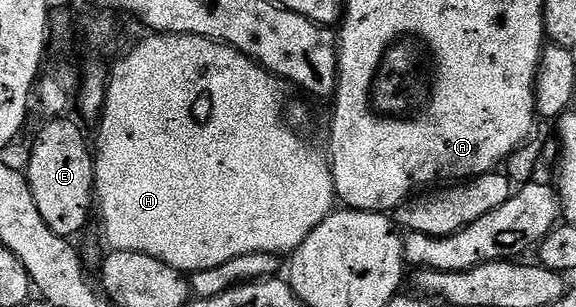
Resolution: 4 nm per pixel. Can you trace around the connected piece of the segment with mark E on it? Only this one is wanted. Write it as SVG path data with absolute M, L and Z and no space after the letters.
M52 119L49 120L48 124L38 135L38 138L34 141L34 150L30 153L30 166L25 166L24 172L27 179L30 181L30 186L32 187L32 195L36 199L36 207L40 210L40 215L44 219L44 223L48 223L48 227L52 227L52 231L56 235L67 239L74 239L74 236L85 227L90 221L90 209L92 213L92 206L95 204L96 198L94 196L94 159L92 156L92 149L86 146L86 137L73 125L72 122L66 121L70 119Z

